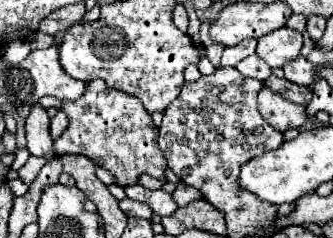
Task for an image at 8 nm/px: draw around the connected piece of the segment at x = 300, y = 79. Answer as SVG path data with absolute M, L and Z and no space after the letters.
M301 56L297 58L297 62L289 62L289 66L283 66L283 72L289 82L295 82L299 86L309 86L317 80L317 76L313 74L313 68L315 66Z

